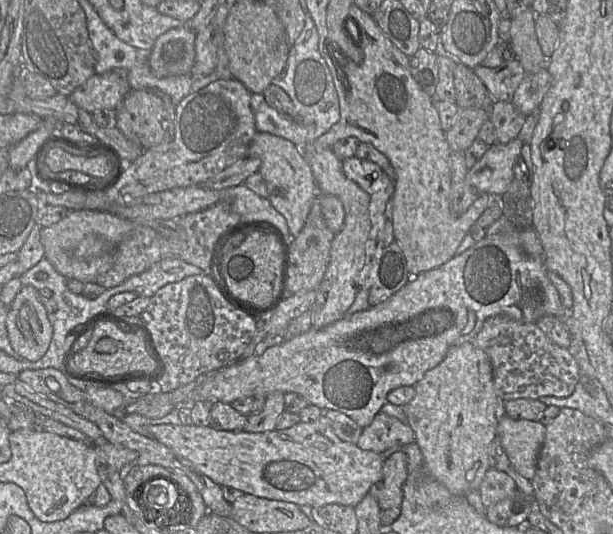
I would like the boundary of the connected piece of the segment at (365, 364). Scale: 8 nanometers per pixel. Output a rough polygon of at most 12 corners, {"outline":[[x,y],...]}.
{"outline":[[519,230],[190,393],[294,392],[364,429],[488,318],[566,327]]}

